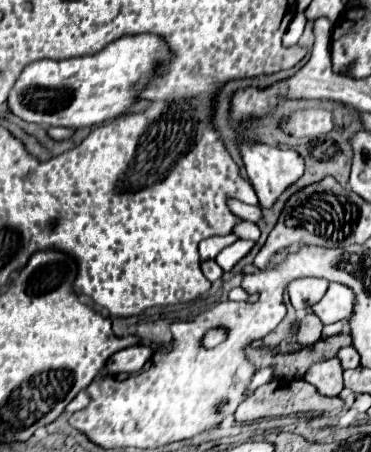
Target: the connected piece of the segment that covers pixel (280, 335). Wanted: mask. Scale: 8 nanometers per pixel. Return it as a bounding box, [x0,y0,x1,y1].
[262,290,297,347]

